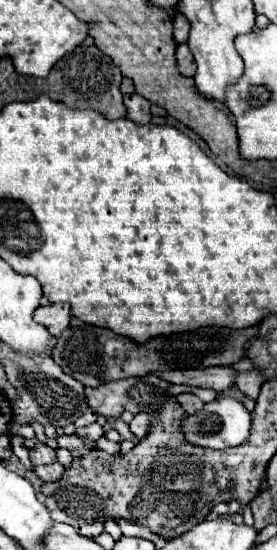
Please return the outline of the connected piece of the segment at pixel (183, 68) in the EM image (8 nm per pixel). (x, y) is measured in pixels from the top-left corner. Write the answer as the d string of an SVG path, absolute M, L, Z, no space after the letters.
M187 42L177 46L177 64L179 64L179 72L183 72L183 76L195 74L195 60L193 60L193 54L191 54Z

